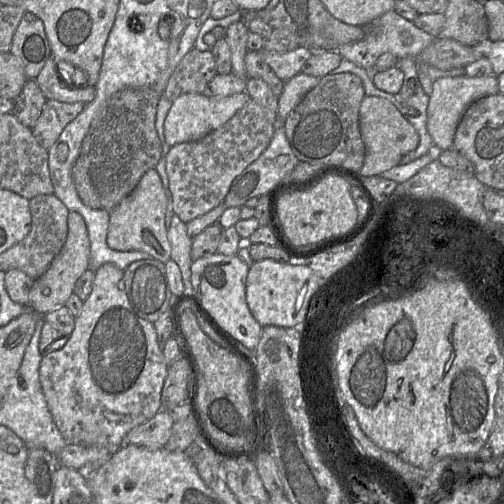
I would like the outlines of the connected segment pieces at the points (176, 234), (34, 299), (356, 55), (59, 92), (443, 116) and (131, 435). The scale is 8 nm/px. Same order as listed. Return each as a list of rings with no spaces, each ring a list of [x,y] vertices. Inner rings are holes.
[[[176,214],[171,219],[167,237],[171,245],[171,259],[176,262],[181,271],[184,293],[194,294],[191,283],[192,238],[187,233],[187,224]]]
[[[77,212],[68,213],[67,236],[63,247],[47,270],[33,281],[29,294],[29,304],[33,312],[43,317],[53,309],[64,306],[79,277],[88,269],[90,243],[83,217]]]
[[[394,10],[386,12],[363,27],[366,32],[364,39],[341,45],[337,51],[343,58],[366,70],[374,70],[377,59],[386,52],[392,53],[398,60],[404,57],[418,58],[419,54],[436,39],[431,34],[419,29],[413,21],[403,18]],[[403,32],[411,35],[410,44],[403,43]]]
[[[52,56],[47,59],[35,81],[47,100],[89,103],[95,97],[95,88],[92,86],[65,84],[64,79],[59,77],[58,66]]]
[[[495,74],[486,77],[441,77],[433,82],[427,108],[427,129],[433,143],[441,150],[450,149],[453,145],[457,126],[467,110],[476,100],[499,93],[498,79]]]
[[[159,411],[152,419],[133,428],[126,435],[124,445],[135,445],[151,450],[164,448],[174,423],[168,411]]]

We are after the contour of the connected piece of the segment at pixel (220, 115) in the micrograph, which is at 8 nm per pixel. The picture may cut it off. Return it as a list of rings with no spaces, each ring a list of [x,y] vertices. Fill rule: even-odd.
[[[246,91],[226,97],[207,97],[199,93],[186,93],[173,101],[164,122],[164,136],[171,147],[203,139],[209,133],[221,128],[250,101]]]

